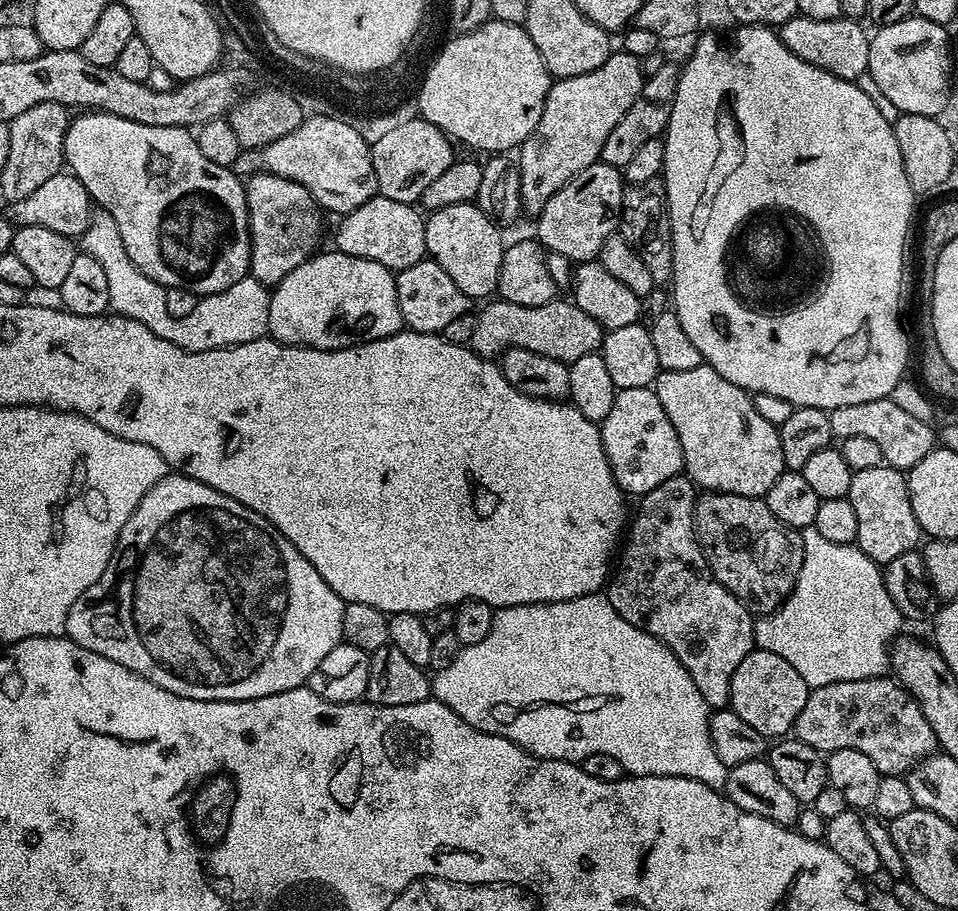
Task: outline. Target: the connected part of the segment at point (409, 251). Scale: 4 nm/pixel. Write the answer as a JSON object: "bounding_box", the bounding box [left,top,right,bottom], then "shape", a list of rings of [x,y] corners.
{"bounding_box":[335,195,426,273],"shape":[[[374,195],[353,212],[343,213],[339,217],[335,251],[373,260],[392,269],[393,273],[406,270],[406,266],[414,266],[414,262],[425,259],[426,256],[425,217],[422,212],[420,216],[419,211],[421,212],[419,207],[406,202],[394,202],[394,198]]]}

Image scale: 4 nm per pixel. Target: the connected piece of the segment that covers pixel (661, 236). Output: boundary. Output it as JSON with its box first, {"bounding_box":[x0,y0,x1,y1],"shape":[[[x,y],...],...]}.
{"bounding_box":[618,178,672,286],"shape":[[[657,178],[641,184],[628,184],[624,189],[624,201],[620,211],[620,227],[618,229],[634,246],[638,258],[650,269],[650,278],[654,278],[657,286],[667,285],[672,279],[672,227],[668,213],[668,199],[663,179]]]}

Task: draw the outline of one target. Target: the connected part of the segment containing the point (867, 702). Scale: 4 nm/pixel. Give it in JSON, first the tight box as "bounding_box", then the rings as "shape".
{"bounding_box":[794,675,938,776],"shape":[[[887,675],[869,680],[830,682],[830,686],[811,689],[802,714],[798,714],[796,719],[794,736],[806,742],[806,746],[814,746],[814,750],[825,754],[834,750],[862,750],[862,754],[866,754],[870,762],[878,766],[881,776],[907,774],[915,764],[933,755],[938,748],[934,730],[930,722],[926,722],[926,714],[922,714],[922,706],[905,690],[903,684]]]}

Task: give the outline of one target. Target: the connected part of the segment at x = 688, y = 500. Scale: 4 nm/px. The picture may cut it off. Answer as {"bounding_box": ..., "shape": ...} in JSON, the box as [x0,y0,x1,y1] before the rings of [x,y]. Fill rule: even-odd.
{"bounding_box":[606,474,754,710],"shape":[[[684,474],[662,482],[662,486],[654,486],[654,490],[639,497],[640,509],[627,525],[626,539],[618,552],[620,565],[617,568],[615,565],[607,581],[606,595],[610,606],[614,606],[626,622],[658,637],[680,659],[686,674],[690,674],[697,697],[705,700],[709,709],[719,710],[729,707],[730,678],[734,670],[738,670],[738,662],[742,662],[754,647],[754,616],[743,602],[714,578],[702,554],[696,541],[694,505],[697,499],[697,489]]]}

